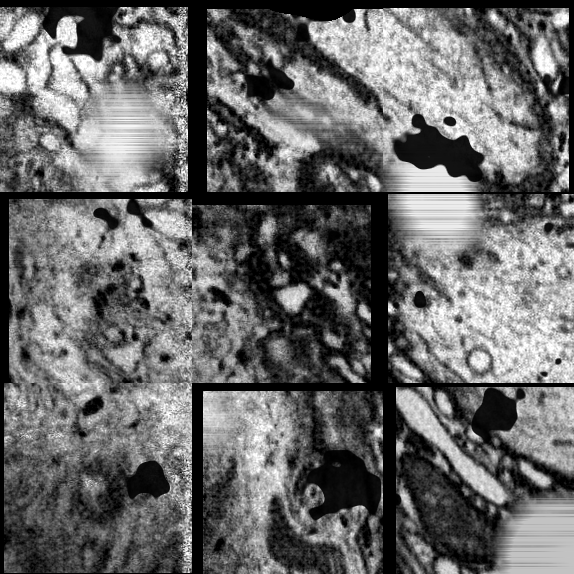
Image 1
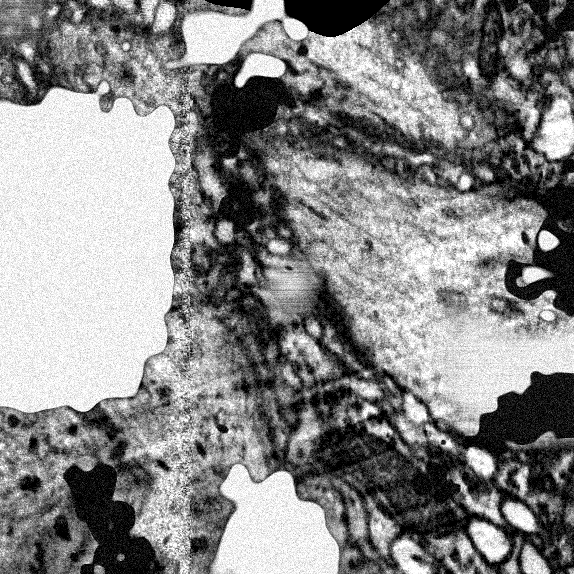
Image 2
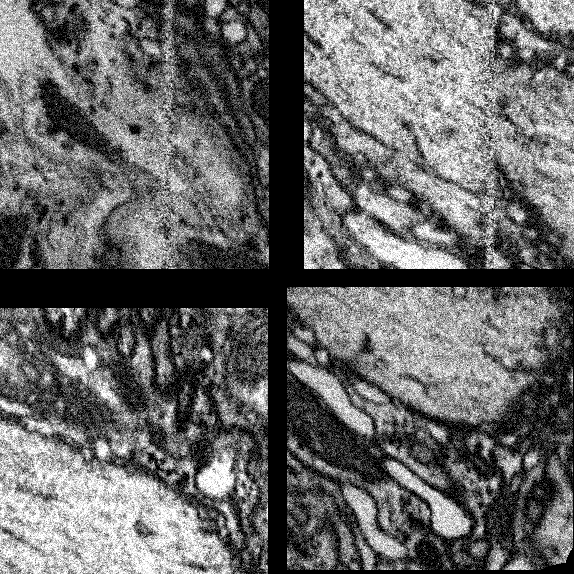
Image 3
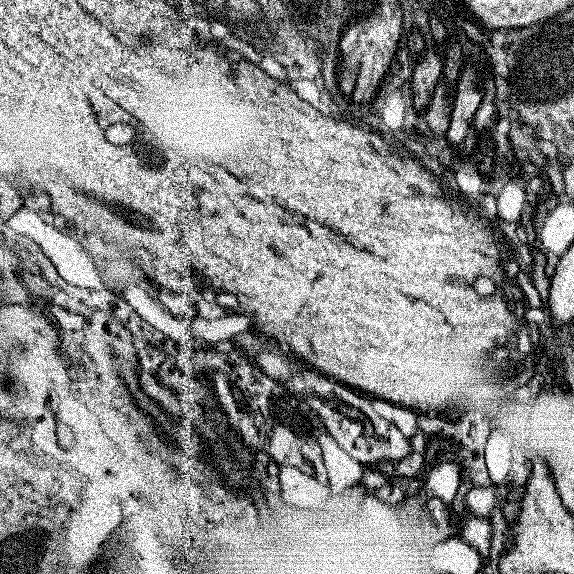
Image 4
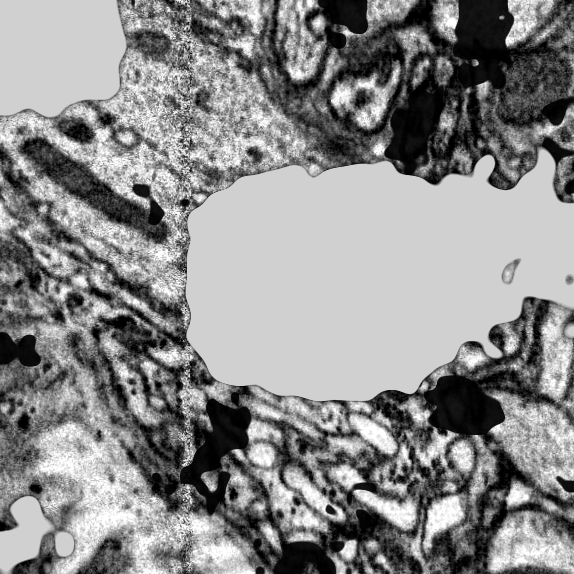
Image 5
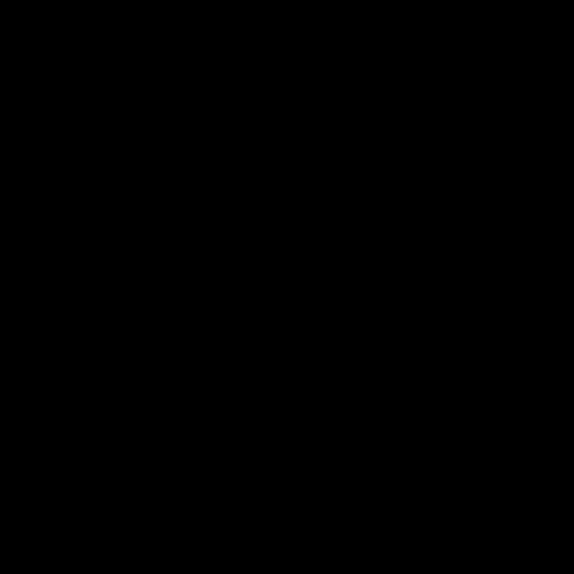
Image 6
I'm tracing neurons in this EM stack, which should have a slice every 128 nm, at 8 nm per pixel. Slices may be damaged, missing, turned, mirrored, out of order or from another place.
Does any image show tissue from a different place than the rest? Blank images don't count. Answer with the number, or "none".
none

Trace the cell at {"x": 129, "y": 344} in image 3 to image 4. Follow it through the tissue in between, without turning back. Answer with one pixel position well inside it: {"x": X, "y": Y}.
{"x": 428, "y": 70}

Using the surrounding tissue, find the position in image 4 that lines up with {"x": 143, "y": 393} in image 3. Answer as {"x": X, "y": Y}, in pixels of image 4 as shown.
{"x": 449, "y": 86}

